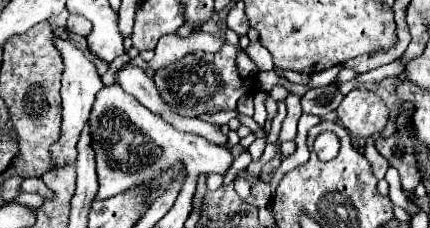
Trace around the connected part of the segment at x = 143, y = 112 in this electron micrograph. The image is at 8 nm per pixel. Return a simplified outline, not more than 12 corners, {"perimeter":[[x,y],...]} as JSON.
{"perimeter":[[117,83],[89,125],[97,199],[173,165],[225,175],[227,147],[179,133]]}

